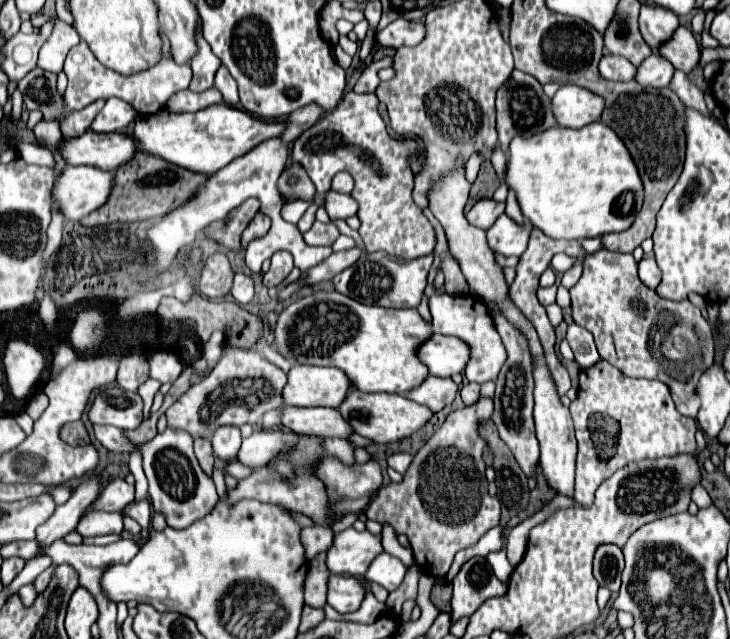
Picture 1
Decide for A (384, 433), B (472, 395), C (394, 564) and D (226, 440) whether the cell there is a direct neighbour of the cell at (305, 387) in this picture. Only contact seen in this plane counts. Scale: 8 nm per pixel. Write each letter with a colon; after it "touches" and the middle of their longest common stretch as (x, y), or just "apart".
A: touches (345, 399)
B: apart
C: apart
D: apart

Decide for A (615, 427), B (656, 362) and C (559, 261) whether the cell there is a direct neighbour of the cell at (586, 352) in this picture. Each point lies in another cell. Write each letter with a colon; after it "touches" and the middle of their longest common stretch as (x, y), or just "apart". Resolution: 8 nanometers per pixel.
A: touches (591, 364)
B: touches (592, 335)
C: apart

